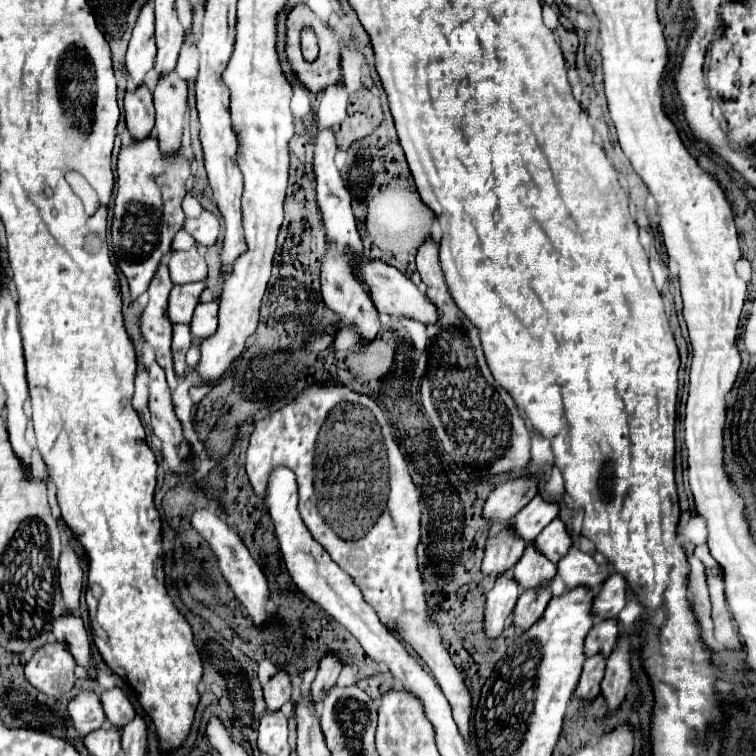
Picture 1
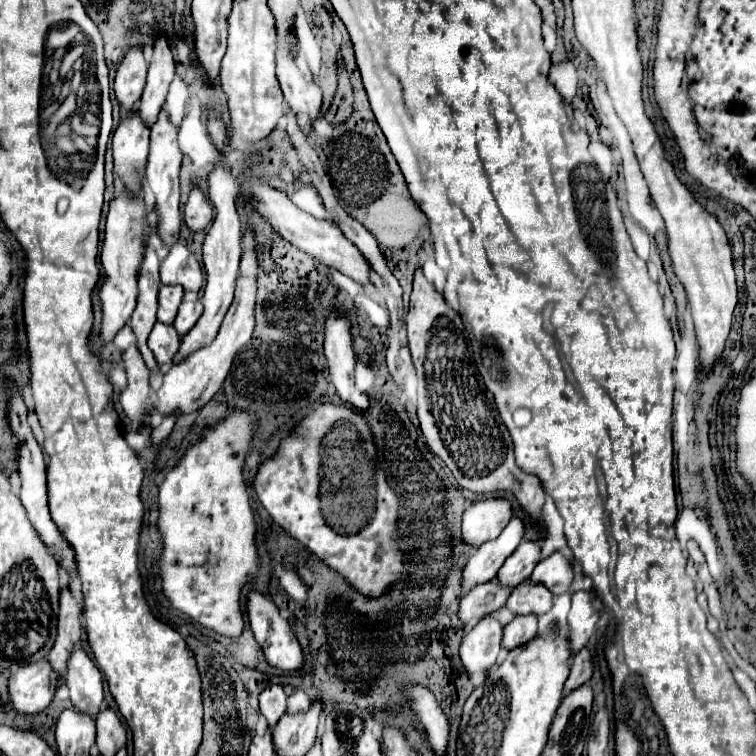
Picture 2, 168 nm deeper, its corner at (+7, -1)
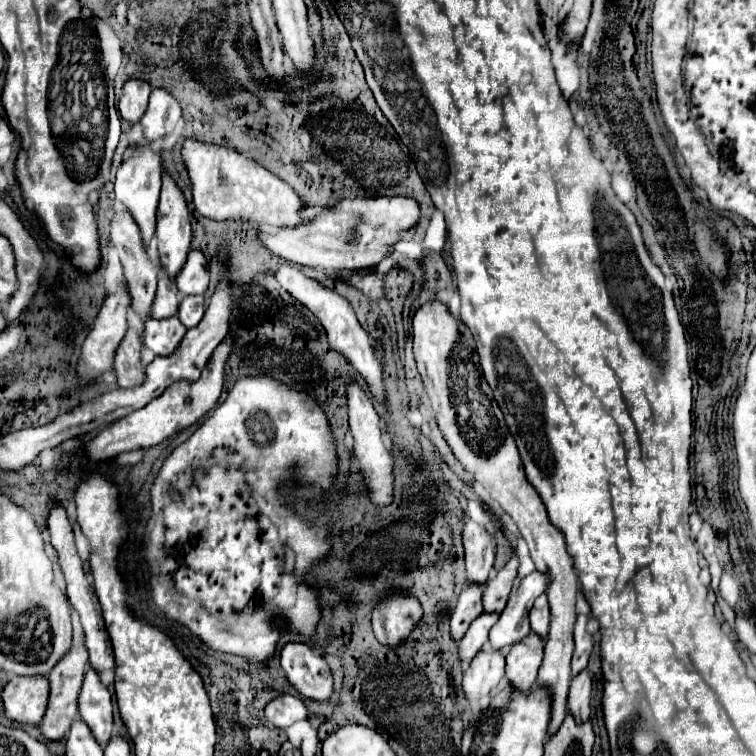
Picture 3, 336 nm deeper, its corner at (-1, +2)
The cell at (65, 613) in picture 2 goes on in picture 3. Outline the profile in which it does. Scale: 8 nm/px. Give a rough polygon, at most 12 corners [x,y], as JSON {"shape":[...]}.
{"shape":[[84,634],[48,674],[42,718],[48,740],[62,738],[78,712],[88,650]]}

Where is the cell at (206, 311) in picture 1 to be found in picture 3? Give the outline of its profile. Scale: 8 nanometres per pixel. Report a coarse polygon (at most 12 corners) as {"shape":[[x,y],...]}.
{"shape":[[184,296],[178,318],[194,328],[204,316],[204,296]]}

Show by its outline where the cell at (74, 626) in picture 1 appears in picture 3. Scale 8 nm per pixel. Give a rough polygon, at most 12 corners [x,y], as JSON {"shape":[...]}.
{"shape":[[94,668],[78,710],[100,746],[112,736],[112,694]]}

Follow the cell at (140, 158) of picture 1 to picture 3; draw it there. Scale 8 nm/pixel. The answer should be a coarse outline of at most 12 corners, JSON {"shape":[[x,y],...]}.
{"shape":[[106,294],[82,350],[82,382],[112,368],[128,330],[130,296]]}

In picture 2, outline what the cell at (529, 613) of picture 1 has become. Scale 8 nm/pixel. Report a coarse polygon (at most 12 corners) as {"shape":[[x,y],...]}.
{"shape":[[534,615],[514,617],[504,627],[502,647],[512,651],[536,637]]}

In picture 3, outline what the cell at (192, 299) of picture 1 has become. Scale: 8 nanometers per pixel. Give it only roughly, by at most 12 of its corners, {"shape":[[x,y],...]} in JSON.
{"shape":[[170,278],[158,280],[152,318],[172,318],[180,292]]}

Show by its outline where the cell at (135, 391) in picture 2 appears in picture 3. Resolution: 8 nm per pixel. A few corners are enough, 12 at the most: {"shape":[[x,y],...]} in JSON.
{"shape":[[130,328],[114,358],[120,388],[144,380],[142,340]]}

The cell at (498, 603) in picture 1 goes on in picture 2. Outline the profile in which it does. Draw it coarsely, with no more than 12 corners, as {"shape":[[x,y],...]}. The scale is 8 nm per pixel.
{"shape":[[488,617],[464,635],[466,673],[488,671],[498,659],[500,621]]}

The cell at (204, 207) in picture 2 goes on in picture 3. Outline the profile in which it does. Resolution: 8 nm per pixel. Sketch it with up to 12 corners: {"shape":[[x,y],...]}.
{"shape":[[186,140],[200,216],[300,228],[304,202],[244,154]]}

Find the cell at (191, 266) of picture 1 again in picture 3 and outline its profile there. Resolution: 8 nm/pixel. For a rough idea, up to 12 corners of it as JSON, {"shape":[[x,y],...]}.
{"shape":[[190,250],[176,276],[184,296],[204,294],[208,288],[206,256]]}

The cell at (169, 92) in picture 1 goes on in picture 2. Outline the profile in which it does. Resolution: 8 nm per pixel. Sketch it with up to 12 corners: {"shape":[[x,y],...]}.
{"shape":[[166,111],[152,125],[146,183],[156,195],[158,237],[180,231],[178,131]]}

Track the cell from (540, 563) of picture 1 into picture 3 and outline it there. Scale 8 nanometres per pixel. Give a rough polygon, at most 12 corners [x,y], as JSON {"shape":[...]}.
{"shape":[[546,596],[530,610],[532,632],[546,638],[550,608]]}

